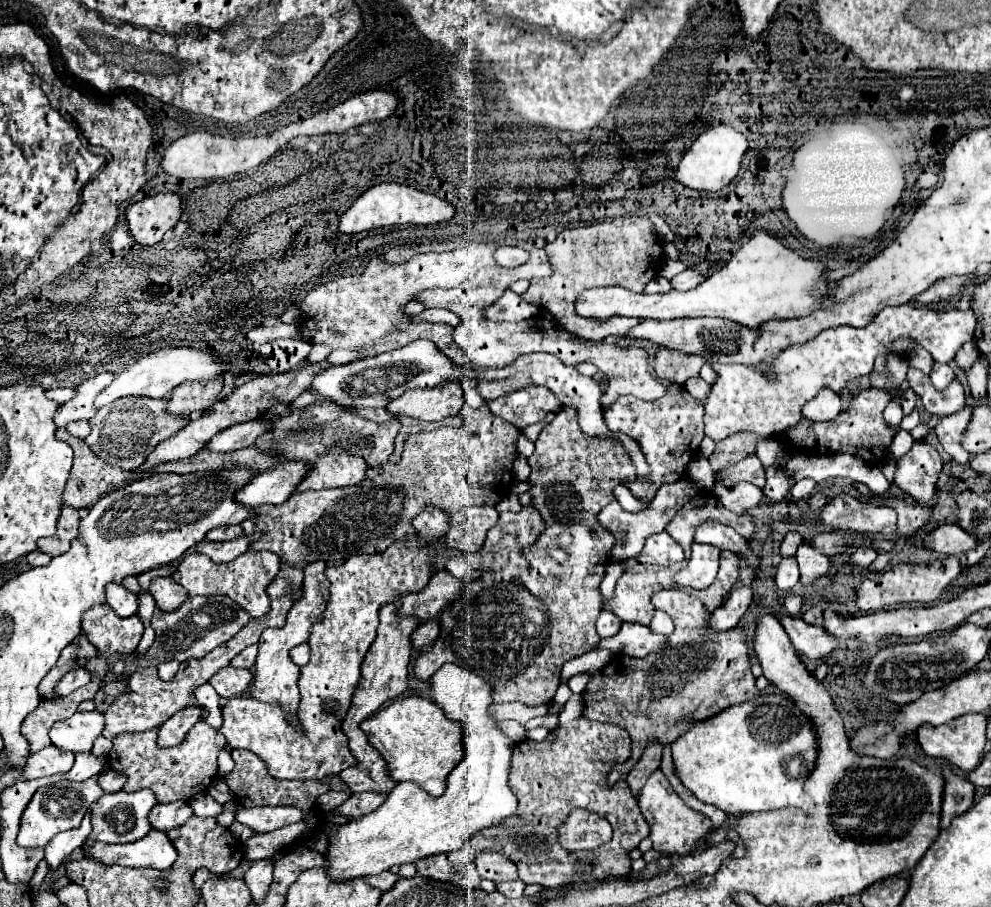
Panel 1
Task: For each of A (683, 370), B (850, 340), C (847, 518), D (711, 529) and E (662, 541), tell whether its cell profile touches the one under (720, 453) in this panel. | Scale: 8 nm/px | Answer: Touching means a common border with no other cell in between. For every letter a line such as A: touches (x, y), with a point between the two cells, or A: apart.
A: apart
B: touches (744, 431)
C: apart
D: apart
E: apart

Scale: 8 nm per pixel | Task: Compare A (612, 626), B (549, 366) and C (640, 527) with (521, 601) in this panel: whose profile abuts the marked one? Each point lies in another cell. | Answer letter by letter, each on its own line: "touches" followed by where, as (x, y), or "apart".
A: touches (596, 619)
B: touches (580, 425)
C: touches (606, 529)

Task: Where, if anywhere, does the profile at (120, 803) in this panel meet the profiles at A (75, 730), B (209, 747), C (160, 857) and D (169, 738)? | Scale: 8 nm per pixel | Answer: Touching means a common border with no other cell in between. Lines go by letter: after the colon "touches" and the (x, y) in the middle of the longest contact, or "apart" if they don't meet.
A: apart
B: touches (142, 789)
C: touches (121, 842)
D: apart

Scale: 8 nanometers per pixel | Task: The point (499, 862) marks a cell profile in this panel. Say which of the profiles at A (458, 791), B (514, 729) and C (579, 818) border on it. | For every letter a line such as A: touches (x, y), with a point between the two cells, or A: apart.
A: apart
B: apart
C: apart

